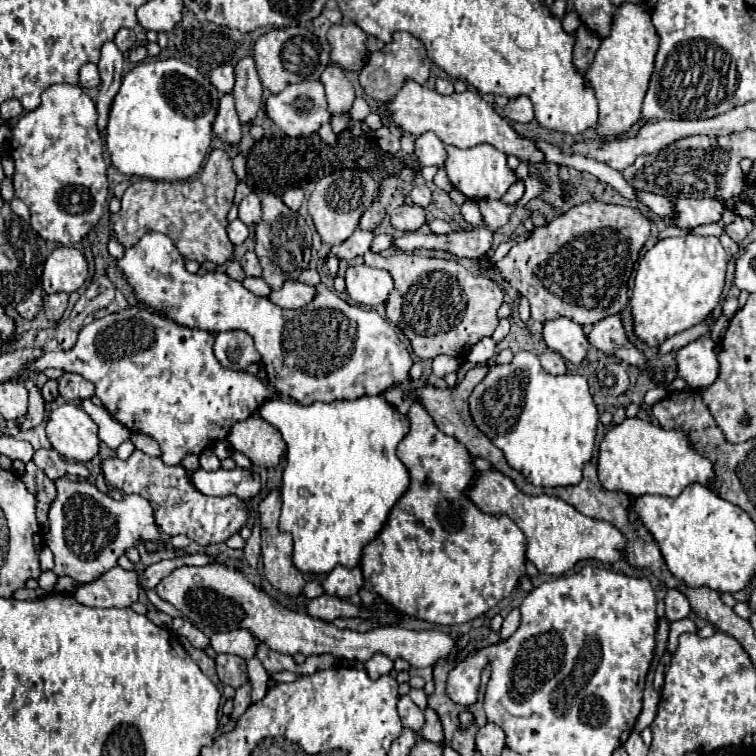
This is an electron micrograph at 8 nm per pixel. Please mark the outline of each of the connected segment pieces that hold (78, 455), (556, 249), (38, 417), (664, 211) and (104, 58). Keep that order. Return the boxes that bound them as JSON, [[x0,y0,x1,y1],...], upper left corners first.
[[46,405,98,463],[478,201,650,325],[22,387,44,429],[636,189,674,221],[96,41,122,135]]

